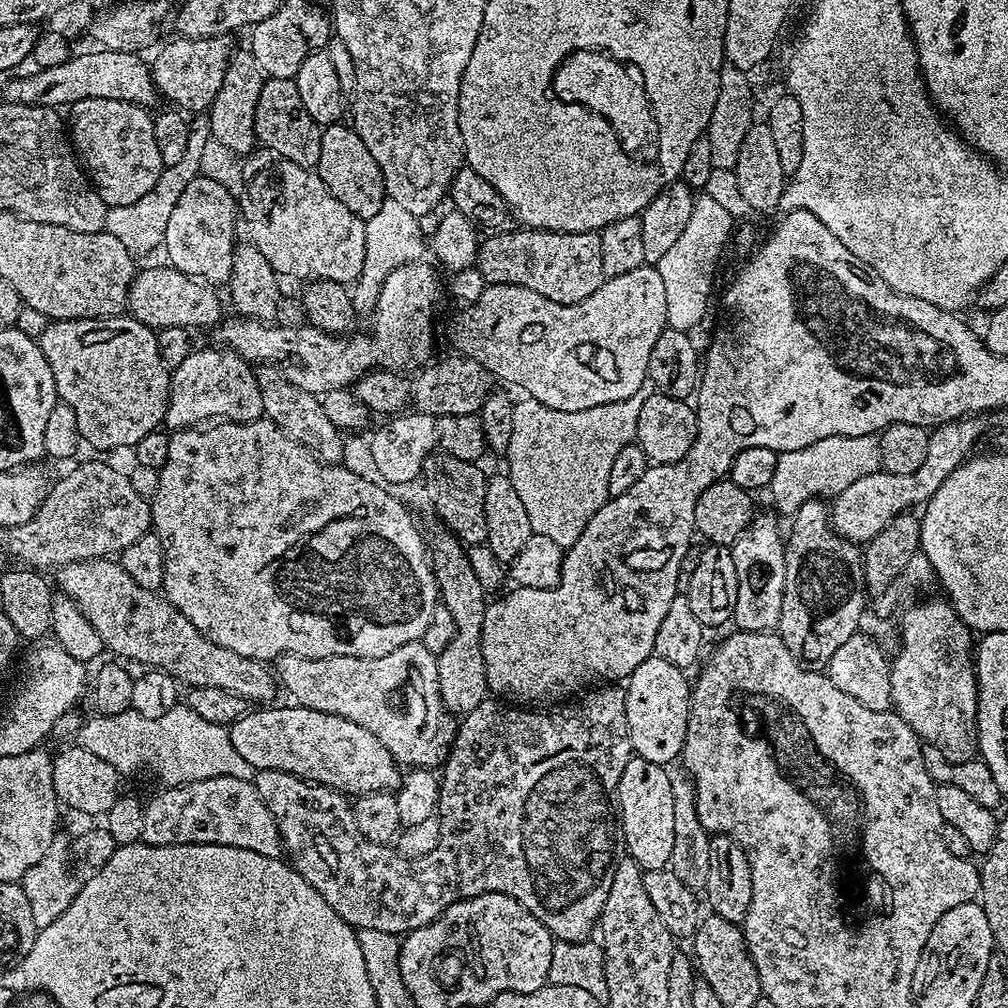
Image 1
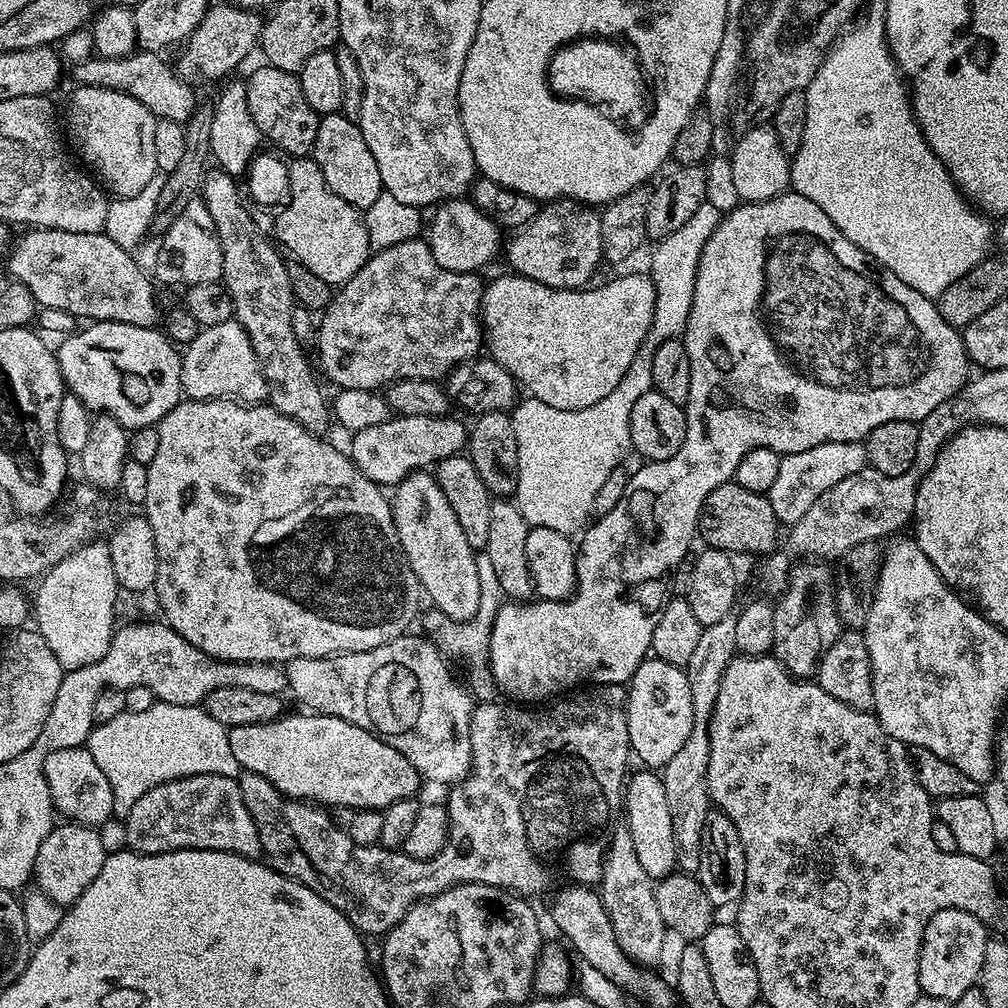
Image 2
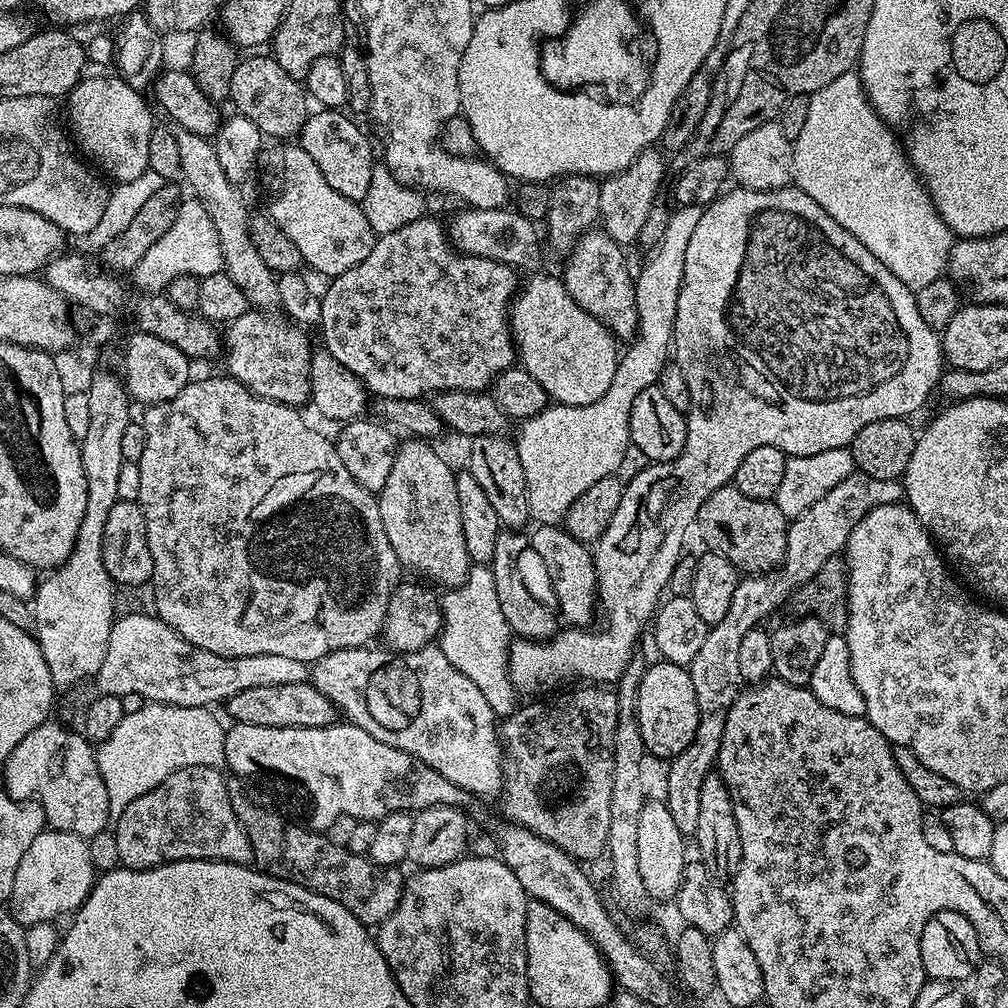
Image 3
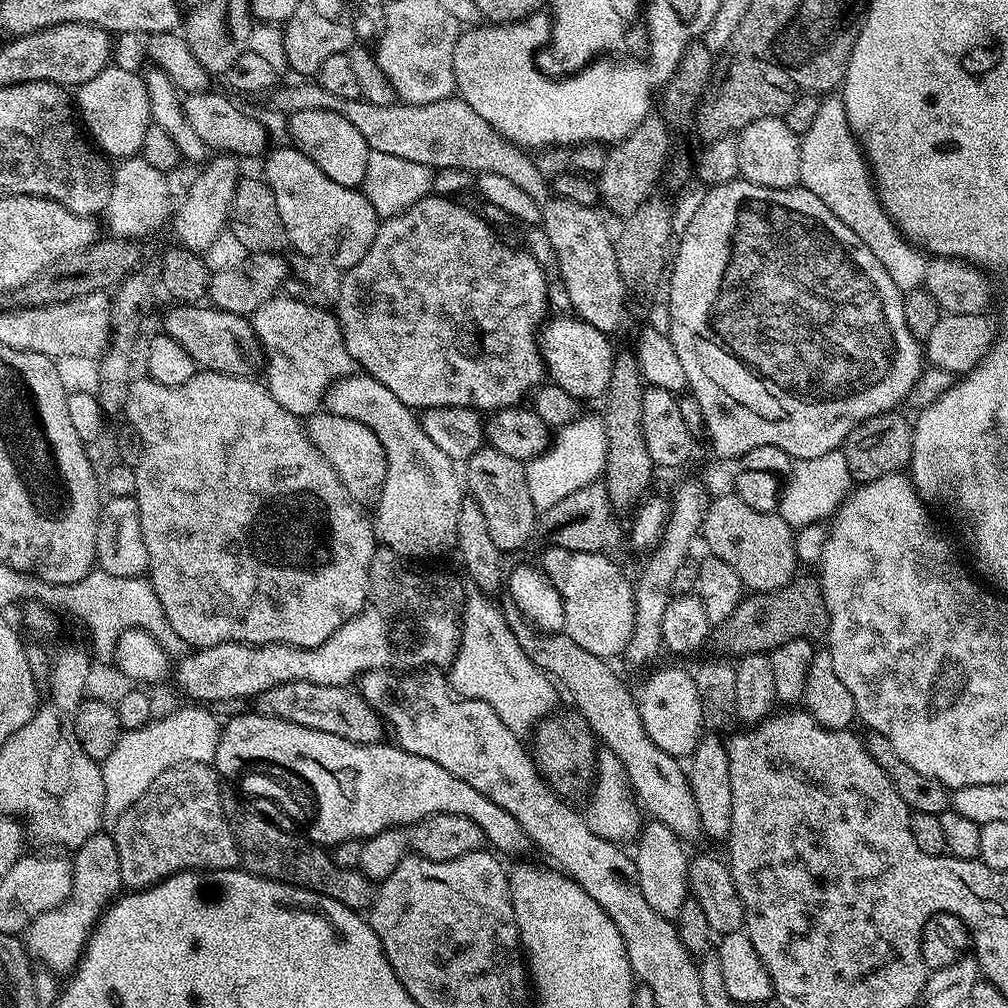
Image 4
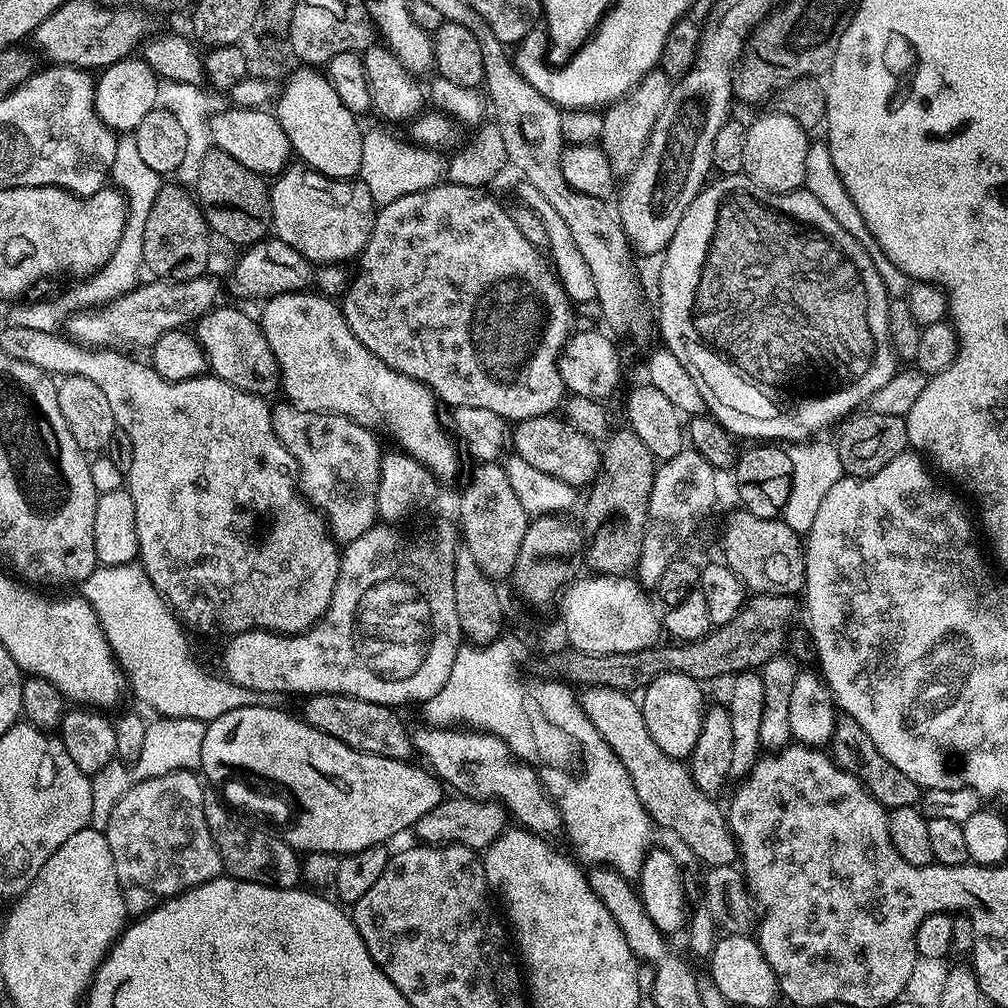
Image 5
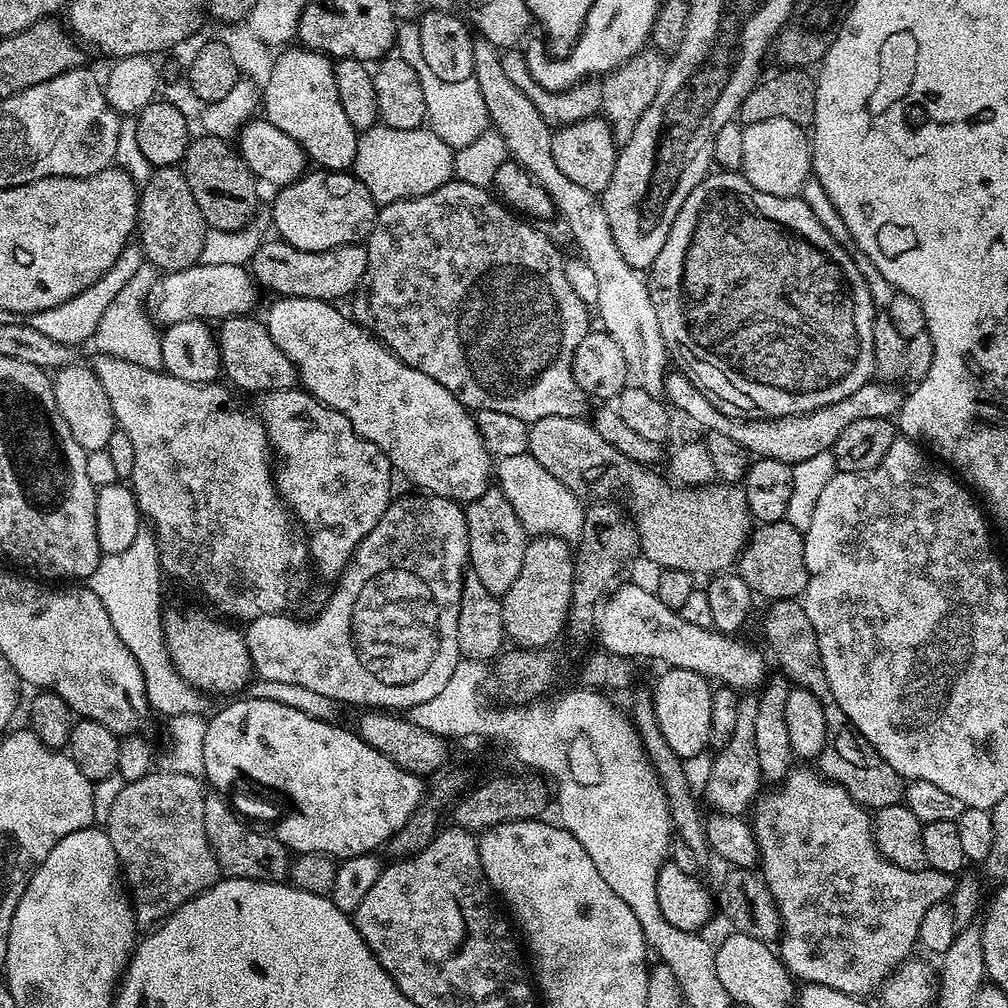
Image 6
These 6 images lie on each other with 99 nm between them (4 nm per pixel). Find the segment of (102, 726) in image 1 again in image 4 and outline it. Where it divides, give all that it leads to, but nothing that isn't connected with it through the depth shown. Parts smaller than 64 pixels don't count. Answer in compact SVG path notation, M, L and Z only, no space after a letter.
M188 707L192 708L180 708L169 716L157 715L141 728L121 731L118 746L110 750L110 758L103 760L100 770L104 783L105 829L115 828L118 818L122 818L122 814L130 810L130 806L134 806L134 802L138 802L146 790L150 790L150 782L154 782L162 770L170 770L170 766L178 766L182 762L212 764L215 761L221 721L216 721L204 709L207 707Z

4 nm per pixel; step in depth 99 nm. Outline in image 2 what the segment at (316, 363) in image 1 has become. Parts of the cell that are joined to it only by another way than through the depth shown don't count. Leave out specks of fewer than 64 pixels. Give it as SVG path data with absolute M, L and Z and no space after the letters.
M417 238L398 242L398 246L381 248L373 251L367 262L350 278L345 284L335 289L334 295L327 308L323 309L321 318L318 320L318 331L316 333L314 350L320 355L319 371L329 376L336 383L337 389L357 388L358 390L380 390L396 380L435 380L447 377L448 373L459 364L468 360L475 360L481 355L484 344L484 329L482 327L482 305L484 303L485 281L479 280L480 276L475 272L455 273L454 270L443 269L431 256L431 250L427 239Z

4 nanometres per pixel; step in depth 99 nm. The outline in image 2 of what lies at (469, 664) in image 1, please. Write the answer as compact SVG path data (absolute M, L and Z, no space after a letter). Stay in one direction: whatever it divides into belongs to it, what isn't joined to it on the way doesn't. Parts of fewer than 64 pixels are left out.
M426 470L412 472L405 477L400 485L395 487L391 499L392 517L395 520L395 532L399 536L400 548L406 554L407 562L419 578L421 589L437 609L450 618L464 622L475 616L480 604L480 582L478 582L478 570L476 569L476 550L470 546L446 494L442 493L437 485L435 475Z

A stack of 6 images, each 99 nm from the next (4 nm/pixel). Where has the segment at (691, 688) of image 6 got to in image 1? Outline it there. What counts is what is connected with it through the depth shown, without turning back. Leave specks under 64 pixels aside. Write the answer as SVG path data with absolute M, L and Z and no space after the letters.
M650 655L626 681L626 726L630 726L630 742L635 755L665 766L681 755L686 742L688 711L692 705L692 689L685 669L670 666L662 658Z

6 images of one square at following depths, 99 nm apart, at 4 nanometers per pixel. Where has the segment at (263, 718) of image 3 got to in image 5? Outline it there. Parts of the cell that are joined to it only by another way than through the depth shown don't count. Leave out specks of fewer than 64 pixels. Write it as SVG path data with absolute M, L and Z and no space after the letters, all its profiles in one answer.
M313 692L305 695L302 718L310 726L338 738L346 746L359 752L385 756L395 760L408 760L410 754L410 728L404 725L395 707L378 702L366 702L346 694Z

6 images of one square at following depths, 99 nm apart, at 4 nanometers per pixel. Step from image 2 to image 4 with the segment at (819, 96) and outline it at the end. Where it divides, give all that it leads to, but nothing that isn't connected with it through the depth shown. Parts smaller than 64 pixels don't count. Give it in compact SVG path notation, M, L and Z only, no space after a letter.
M832 94L820 100L818 114L803 133L800 153L800 184L818 194L818 198L822 198L830 210L834 210L843 224L862 237L864 244L883 262L893 280L903 284L910 284L914 280L923 281L925 257L919 247L909 243L904 233L897 230L895 220L881 203L870 165L839 95Z

